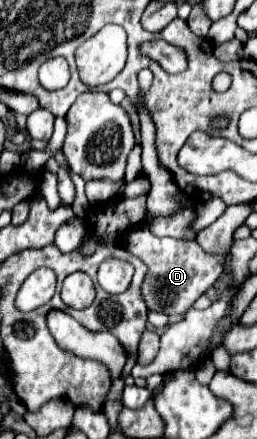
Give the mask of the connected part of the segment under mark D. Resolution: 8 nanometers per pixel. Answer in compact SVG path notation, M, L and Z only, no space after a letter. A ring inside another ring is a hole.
M133 228L123 236L123 246L149 266L143 282L143 296L147 306L165 312L171 318L183 316L223 272L225 258L203 252L203 248L195 240L155 238L147 228Z

